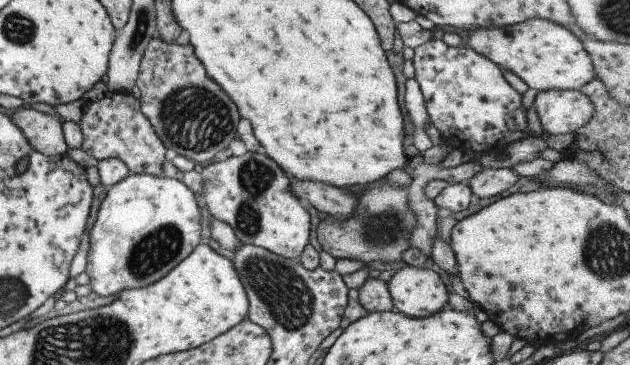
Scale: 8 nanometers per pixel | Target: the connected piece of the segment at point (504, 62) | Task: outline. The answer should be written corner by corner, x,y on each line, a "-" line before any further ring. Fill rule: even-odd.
528,19
507,27
465,29
465,48
469,47
493,61
498,67
513,71
531,89
580,90
593,79
592,61
581,41
569,29
546,19

